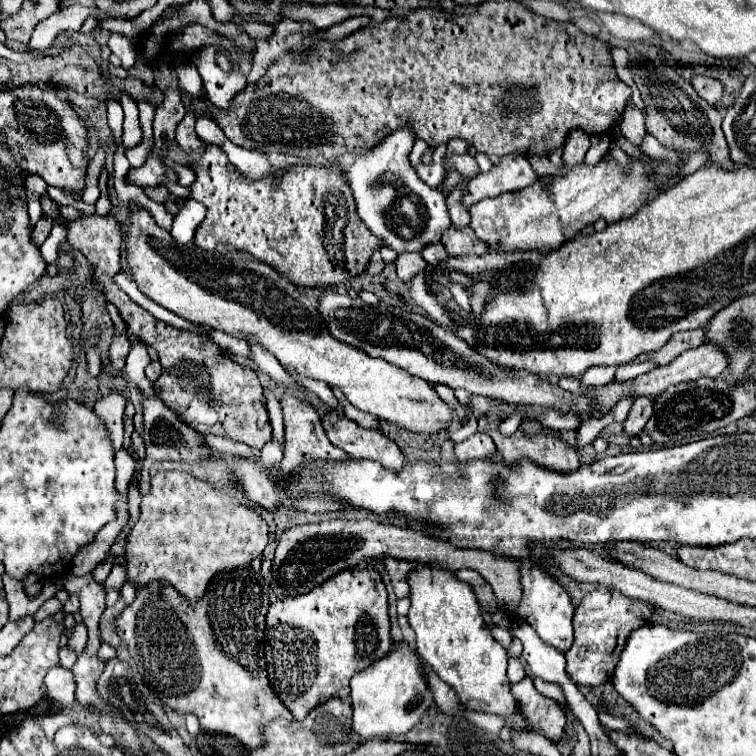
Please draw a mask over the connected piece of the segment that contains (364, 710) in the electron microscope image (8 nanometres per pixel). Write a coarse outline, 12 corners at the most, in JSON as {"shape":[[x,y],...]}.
{"shape":[[406,642],[352,676],[360,742],[406,734],[434,702]]}

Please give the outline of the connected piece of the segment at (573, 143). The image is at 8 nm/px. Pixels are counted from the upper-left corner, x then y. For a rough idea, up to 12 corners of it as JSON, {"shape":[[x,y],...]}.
{"shape":[[572,130],[564,146],[566,166],[582,164],[590,148],[590,136]]}

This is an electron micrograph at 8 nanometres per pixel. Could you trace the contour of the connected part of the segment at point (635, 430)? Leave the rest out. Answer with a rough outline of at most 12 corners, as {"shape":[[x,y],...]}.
{"shape":[[636,398],[622,434],[630,438],[644,430],[652,416],[650,398]]}

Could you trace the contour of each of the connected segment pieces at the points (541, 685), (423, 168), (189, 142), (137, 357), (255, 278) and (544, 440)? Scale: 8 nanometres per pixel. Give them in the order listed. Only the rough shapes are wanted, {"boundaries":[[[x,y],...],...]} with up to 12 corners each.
{"boundaries":[[[534,678],[534,686],[544,696],[556,700],[566,710],[560,686]],[[438,146],[430,166],[416,168],[428,186],[438,188],[446,176],[442,164],[446,146]],[[186,112],[176,126],[176,140],[186,154],[204,142],[194,132],[196,112]],[[134,346],[124,374],[142,396],[156,396],[144,374],[146,348]],[[128,212],[138,290],[416,434],[456,412],[330,336],[318,290]],[[494,414],[478,420],[508,466],[532,460],[554,472],[574,472],[578,450],[554,434],[498,432]]]}

